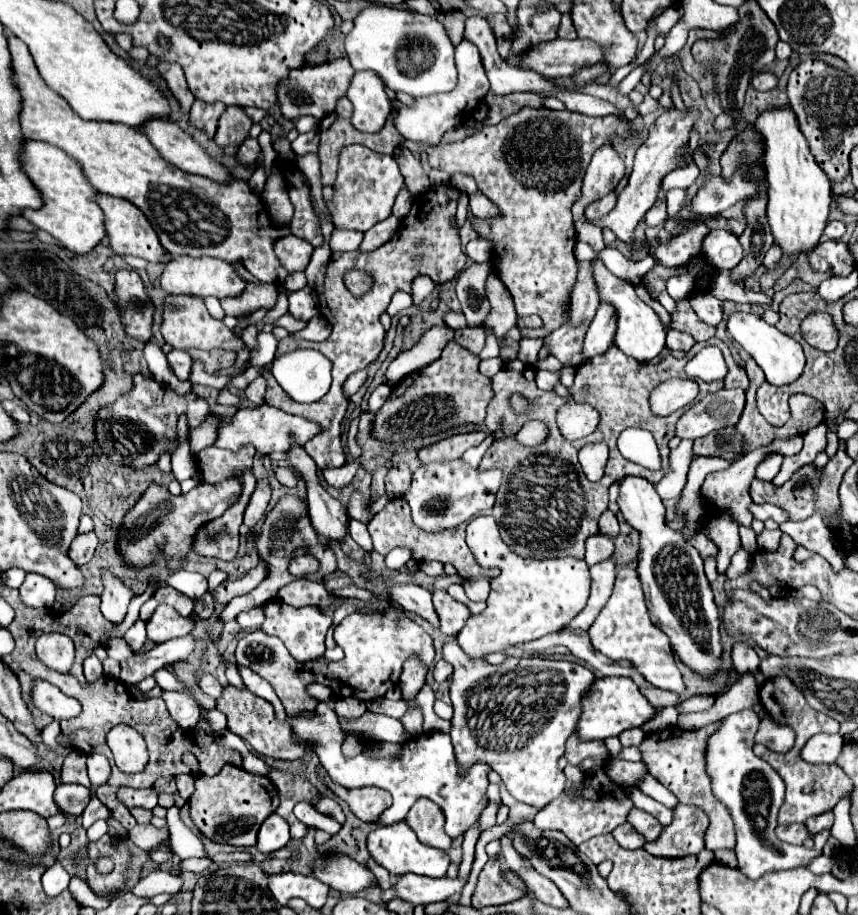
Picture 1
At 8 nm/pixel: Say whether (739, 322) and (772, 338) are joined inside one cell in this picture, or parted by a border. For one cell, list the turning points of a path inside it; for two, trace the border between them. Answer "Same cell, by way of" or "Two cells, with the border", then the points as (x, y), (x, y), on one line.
Same cell, by way of (755, 328)

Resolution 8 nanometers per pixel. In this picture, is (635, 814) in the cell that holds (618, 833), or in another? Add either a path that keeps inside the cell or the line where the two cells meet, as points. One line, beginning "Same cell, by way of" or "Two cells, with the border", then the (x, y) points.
Two cells, with the border (627, 821), (645, 838), (647, 845)

